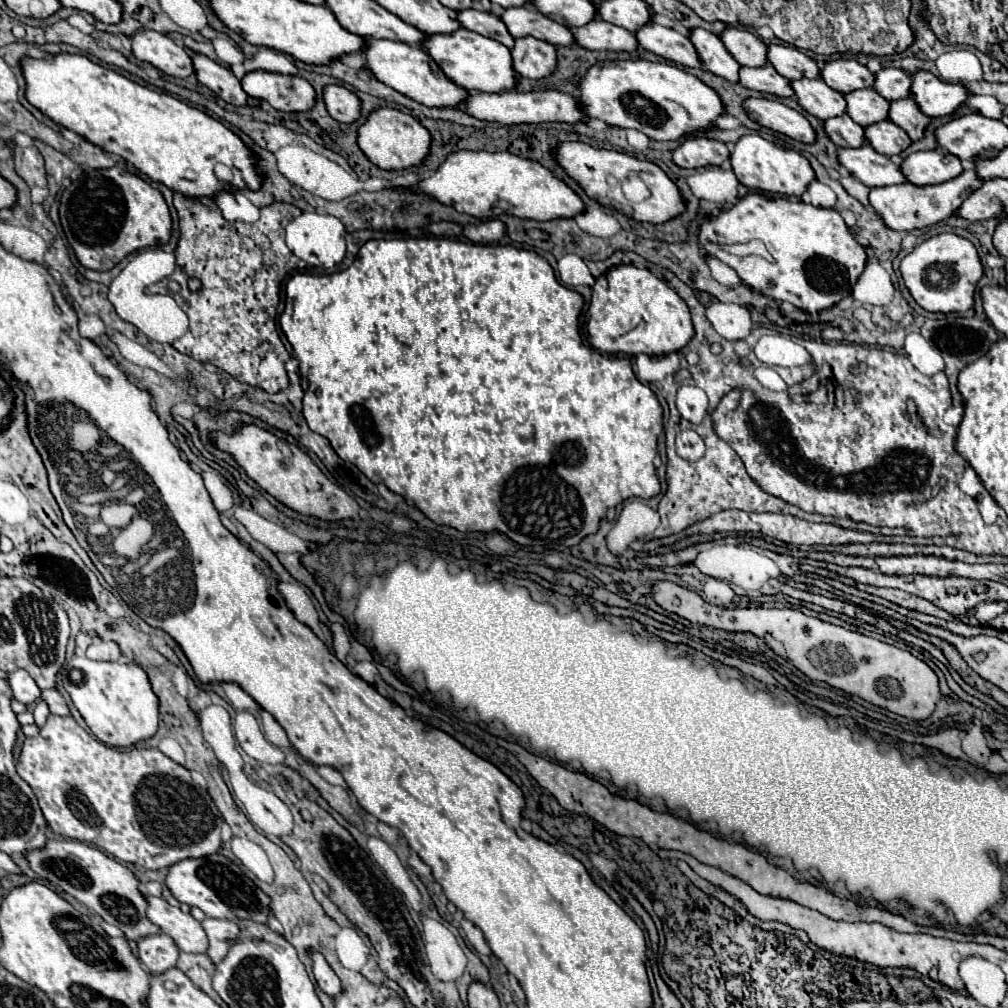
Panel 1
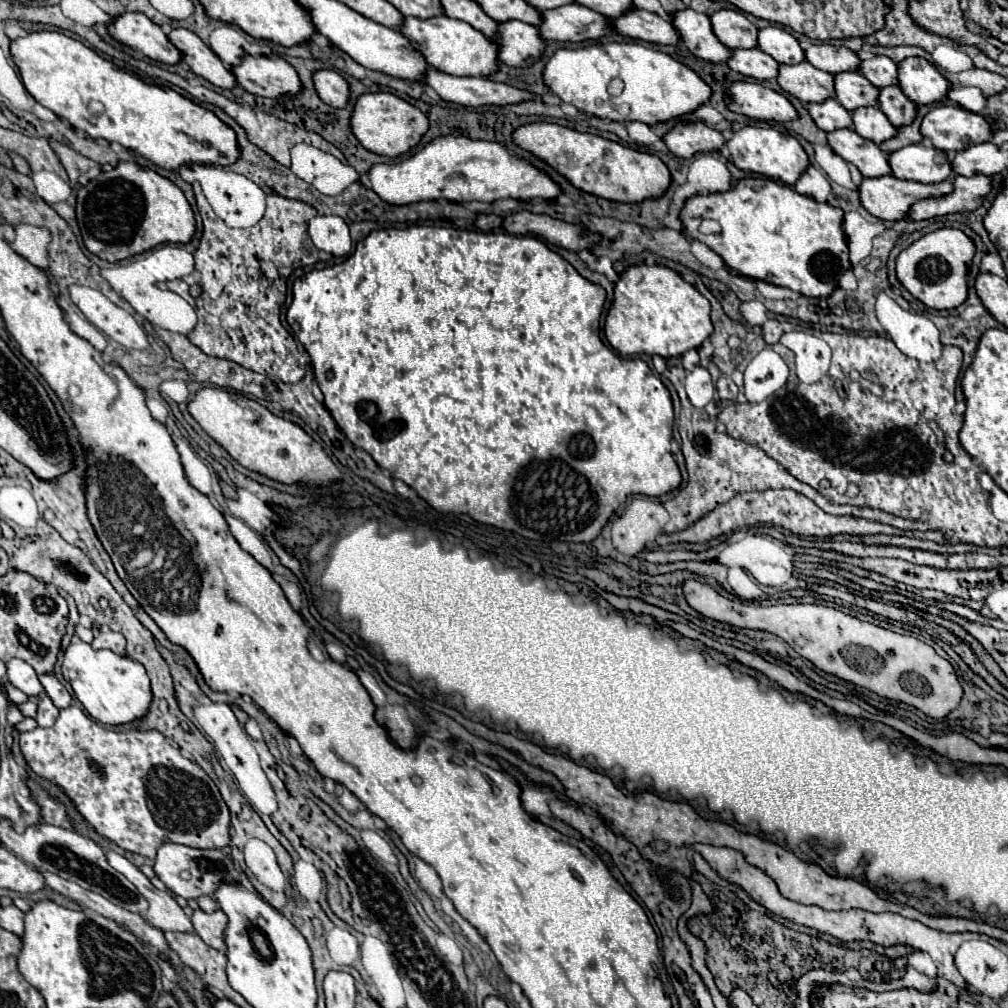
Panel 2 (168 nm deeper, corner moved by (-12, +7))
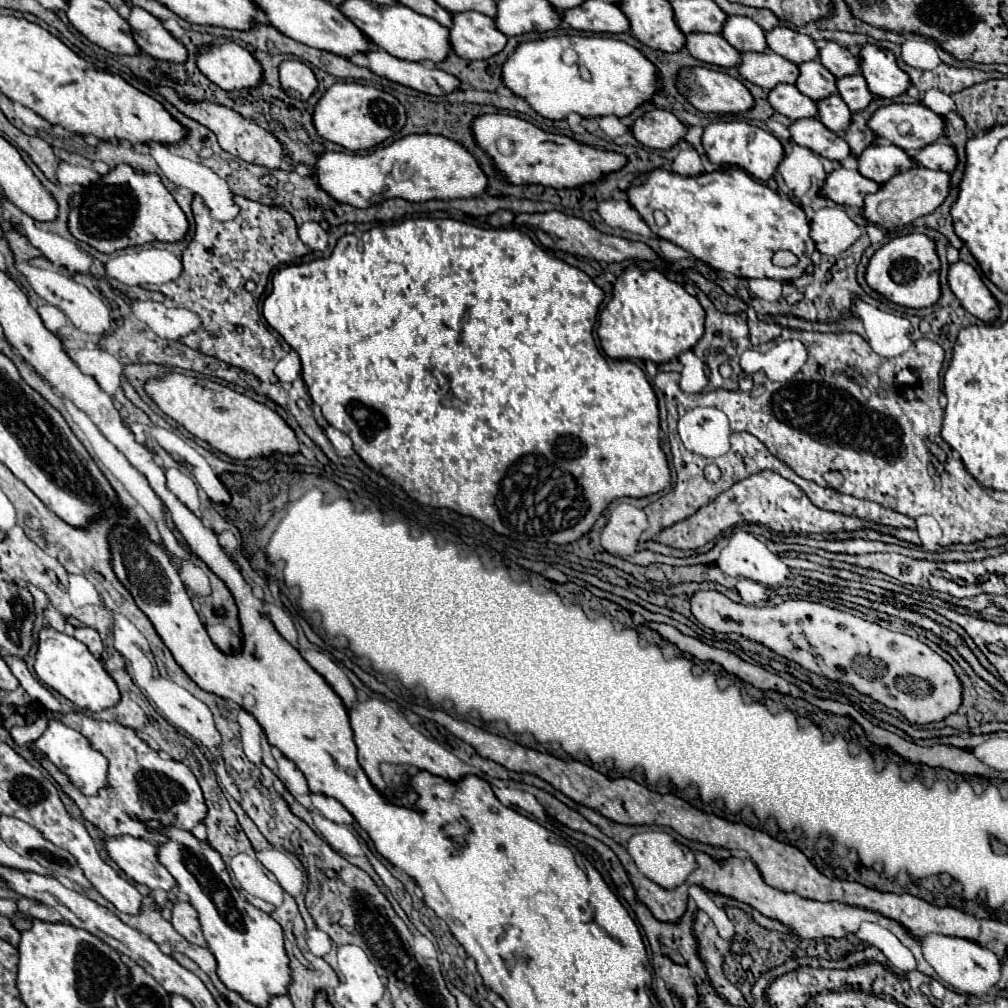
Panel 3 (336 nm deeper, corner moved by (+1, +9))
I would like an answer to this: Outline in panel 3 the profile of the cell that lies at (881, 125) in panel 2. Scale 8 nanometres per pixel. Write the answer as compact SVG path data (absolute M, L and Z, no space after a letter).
M837 93L815 101L815 105L817 105L817 119L829 131L837 135L845 135L851 121L851 111L849 107L845 107L845 103L841 103L841 99L837 99Z

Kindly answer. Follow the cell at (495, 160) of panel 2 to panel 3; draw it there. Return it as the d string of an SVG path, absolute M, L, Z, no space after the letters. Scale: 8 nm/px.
M409 135L399 141L393 141L387 147L381 147L367 155L349 155L349 153L335 153L325 151L317 157L315 169L313 169L315 183L335 201L349 203L353 207L369 207L373 203L375 195L383 195L383 199L391 197L403 197L413 203L429 201L429 199L461 199L461 197L477 197L485 193L485 173L477 165L475 157L461 147L459 143L441 137L441 135Z

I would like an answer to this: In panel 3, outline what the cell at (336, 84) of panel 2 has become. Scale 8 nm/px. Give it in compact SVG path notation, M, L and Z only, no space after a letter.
M287 59L279 65L279 83L283 91L295 99L309 99L317 89L317 79L309 65L295 59Z

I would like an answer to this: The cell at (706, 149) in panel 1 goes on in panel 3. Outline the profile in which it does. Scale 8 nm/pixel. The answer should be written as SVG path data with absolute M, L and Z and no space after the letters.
M653 109L635 119L631 125L631 135L647 147L669 149L683 139L685 129L687 125L683 125L673 113Z

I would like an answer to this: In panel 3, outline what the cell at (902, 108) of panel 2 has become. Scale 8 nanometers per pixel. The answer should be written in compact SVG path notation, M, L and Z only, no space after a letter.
M861 75L837 77L837 93L853 113L859 109L865 109L873 99L873 95L869 95L869 89L865 87L865 79L861 79Z

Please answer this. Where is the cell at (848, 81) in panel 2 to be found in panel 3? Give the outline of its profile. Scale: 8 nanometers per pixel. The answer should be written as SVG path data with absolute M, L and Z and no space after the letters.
M805 61L799 63L799 77L795 81L795 87L807 95L809 99L823 99L825 95L833 95L833 75L821 67L817 61Z

